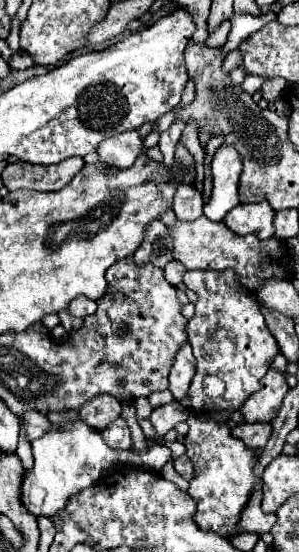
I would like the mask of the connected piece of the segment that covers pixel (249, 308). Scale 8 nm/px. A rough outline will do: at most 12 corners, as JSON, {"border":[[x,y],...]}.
{"border":[[191,270],[189,412],[239,410],[279,346],[233,270]]}

